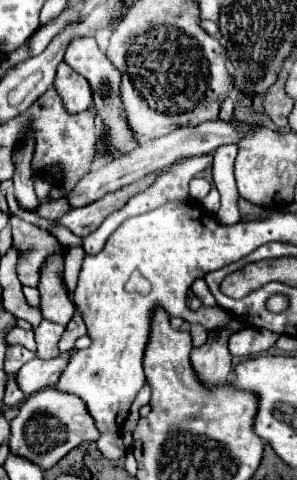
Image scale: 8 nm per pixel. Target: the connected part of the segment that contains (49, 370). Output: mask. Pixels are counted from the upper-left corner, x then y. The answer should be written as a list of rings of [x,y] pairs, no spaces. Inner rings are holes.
[[[69,352],[59,354],[57,358],[49,358],[49,360],[41,360],[41,358],[33,358],[27,364],[21,366],[21,370],[17,372],[17,382],[21,386],[21,390],[31,396],[33,392],[47,388],[47,386],[57,386],[61,372],[65,370],[67,362],[69,362]]]

